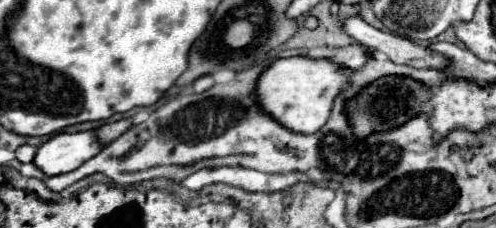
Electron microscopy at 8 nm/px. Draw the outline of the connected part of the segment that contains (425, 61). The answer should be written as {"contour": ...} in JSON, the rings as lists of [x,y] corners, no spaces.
{"contour":[[[359,16],[347,18],[343,22],[343,30],[363,48],[371,52],[383,52],[389,60],[397,64],[409,64],[415,68],[439,68],[439,70],[447,66],[447,60],[443,56],[429,52],[425,46],[419,46],[409,38],[377,30],[367,22],[363,22]]]}

